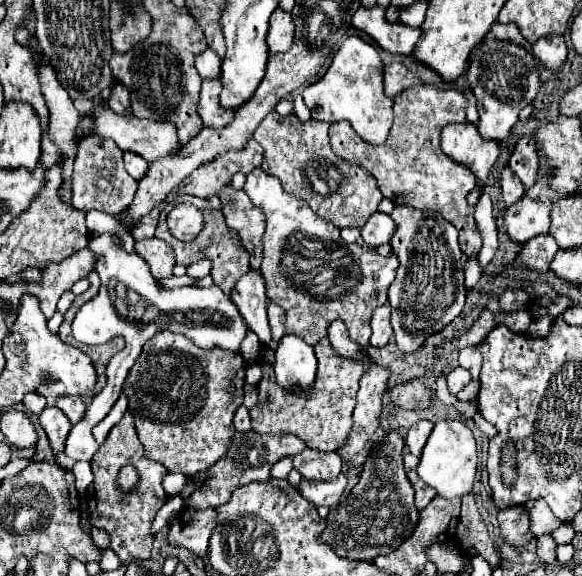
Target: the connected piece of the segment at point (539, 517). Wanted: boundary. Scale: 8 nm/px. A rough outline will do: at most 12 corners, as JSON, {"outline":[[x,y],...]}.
{"outline":[[527,502],[535,536],[551,534],[563,522],[545,502]]}

